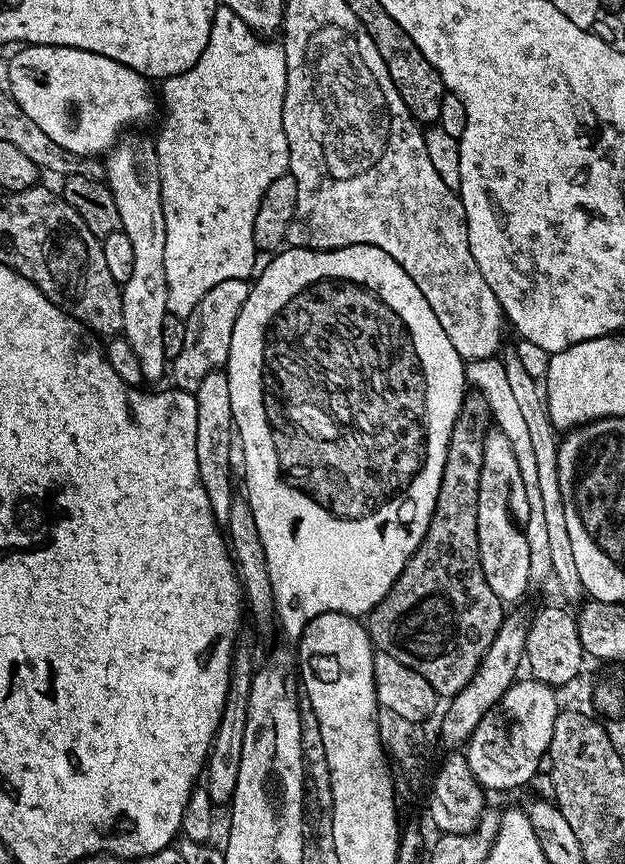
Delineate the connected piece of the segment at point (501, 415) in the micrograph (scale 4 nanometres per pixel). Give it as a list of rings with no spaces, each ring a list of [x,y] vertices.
[[[500,358],[491,360],[469,360],[466,364],[466,380],[469,385],[476,384],[475,391],[483,395],[488,403],[489,411],[494,417],[495,427],[506,438],[510,438],[510,446],[514,450],[514,458],[518,458],[518,470],[522,470],[522,482],[526,486],[526,502],[530,502],[530,514],[526,518],[526,543],[530,546],[530,578],[532,584],[538,586],[544,579],[551,577],[552,566],[550,560],[549,534],[546,531],[545,511],[542,510],[541,491],[538,490],[537,459],[534,458],[533,442],[526,426],[521,408],[513,397],[513,390],[506,378],[503,362]]]

